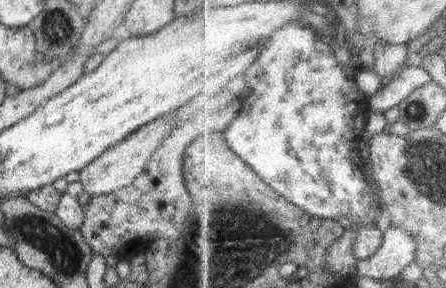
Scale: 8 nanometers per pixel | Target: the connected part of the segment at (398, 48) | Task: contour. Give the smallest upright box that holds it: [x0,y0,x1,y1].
[373,41,409,80]

